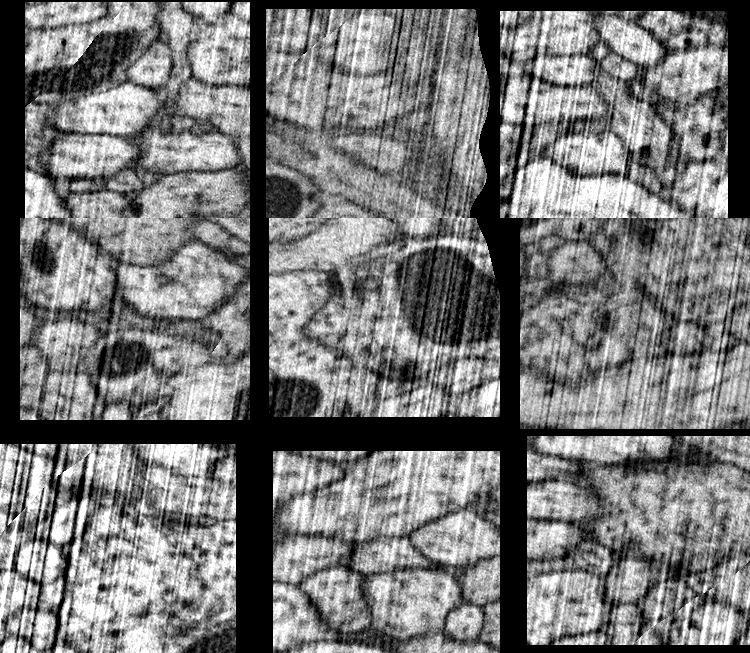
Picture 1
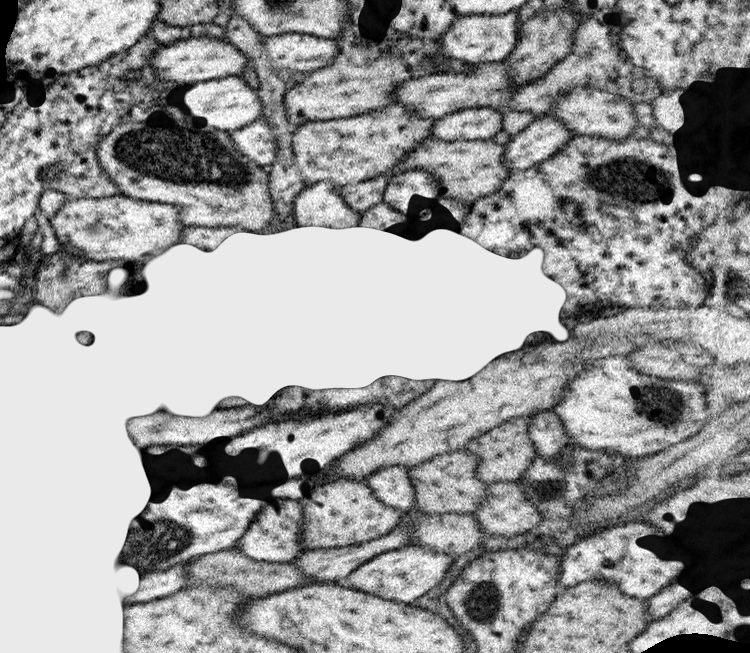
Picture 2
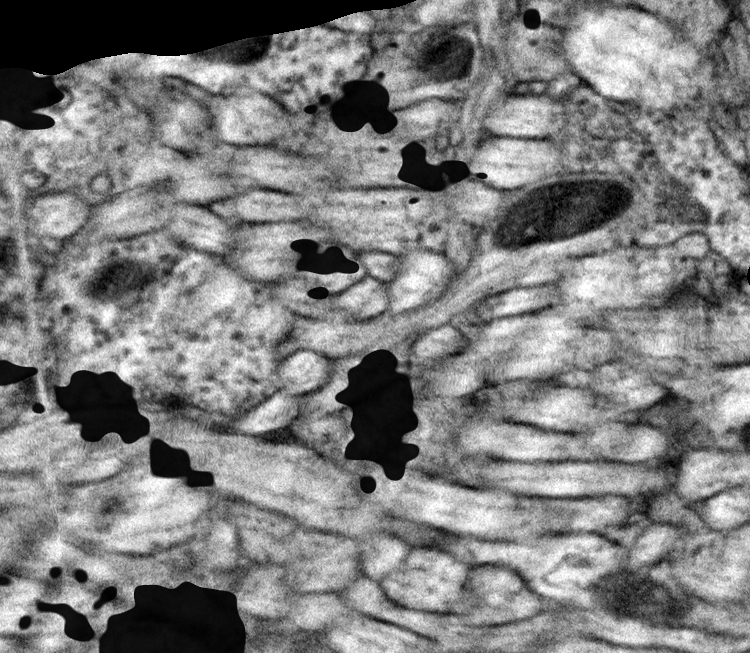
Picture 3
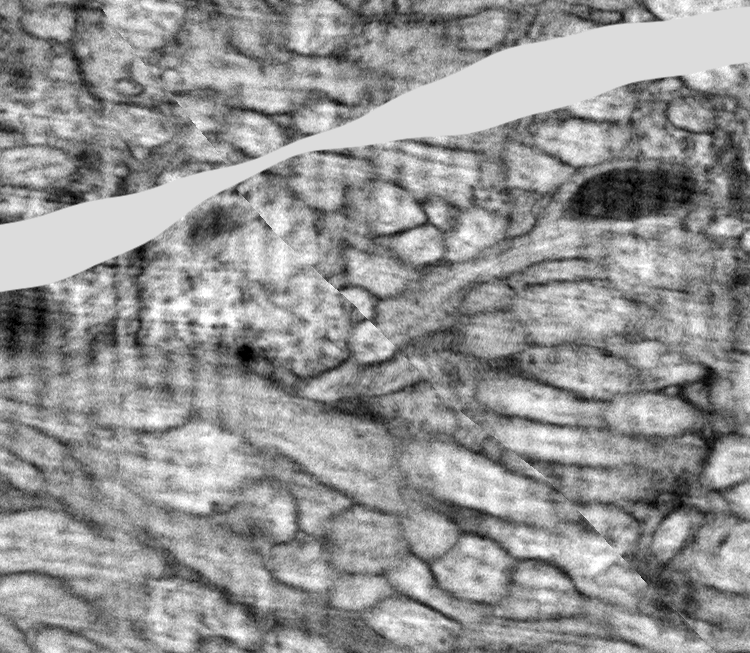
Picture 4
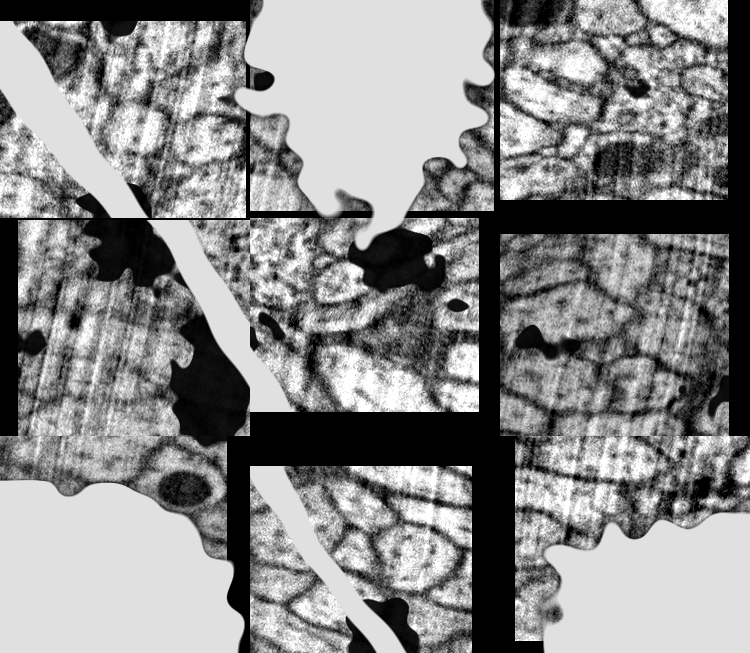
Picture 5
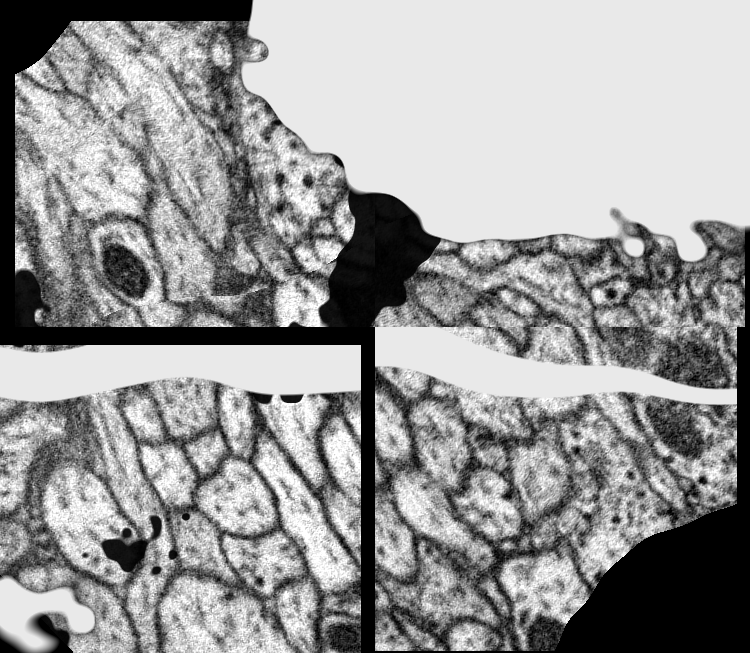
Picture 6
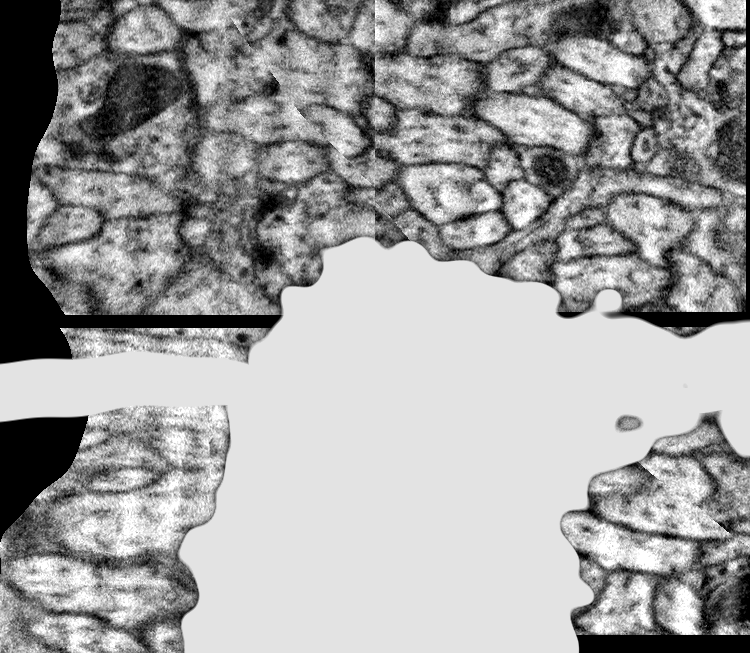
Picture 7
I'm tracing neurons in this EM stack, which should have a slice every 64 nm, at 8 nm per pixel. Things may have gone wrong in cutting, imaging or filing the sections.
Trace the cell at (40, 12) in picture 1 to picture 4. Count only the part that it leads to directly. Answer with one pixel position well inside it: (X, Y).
(572, 270)

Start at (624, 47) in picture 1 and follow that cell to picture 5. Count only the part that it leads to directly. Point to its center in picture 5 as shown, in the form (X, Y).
(279, 122)

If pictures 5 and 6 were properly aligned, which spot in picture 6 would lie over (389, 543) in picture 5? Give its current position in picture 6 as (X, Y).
(235, 479)

